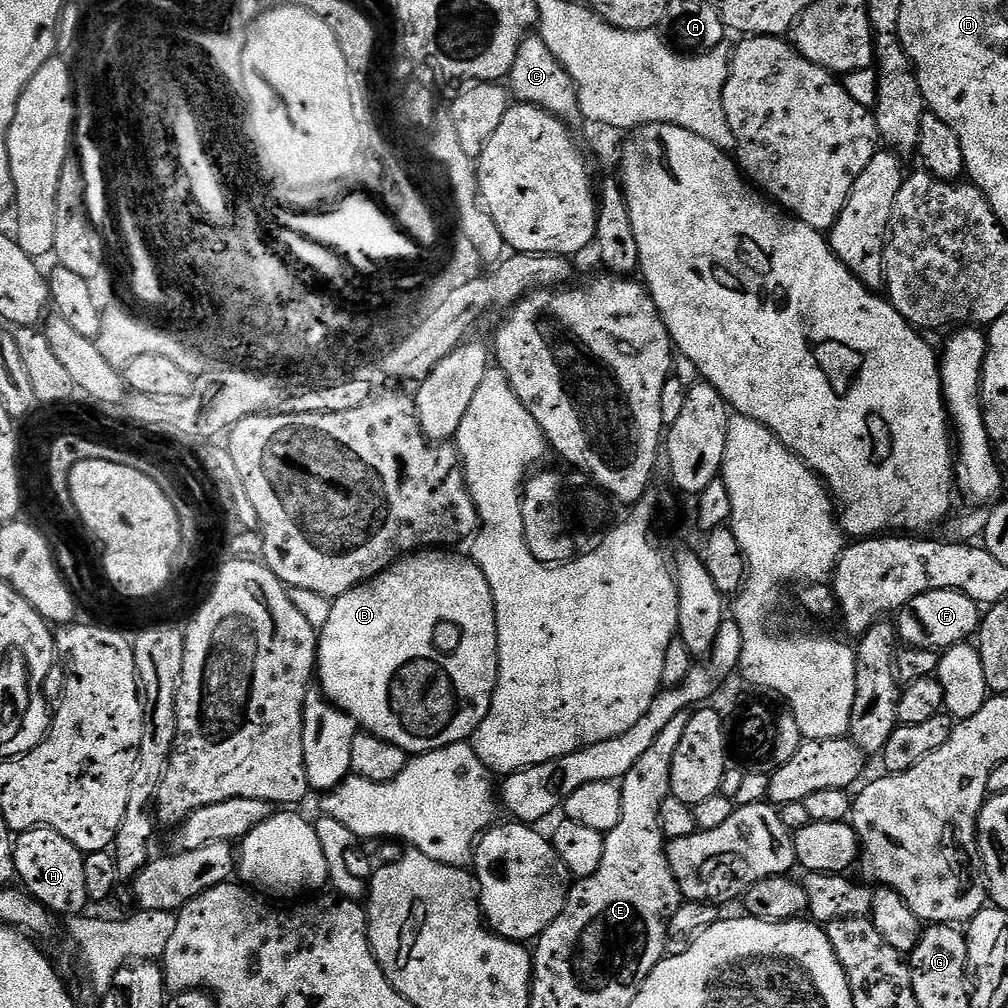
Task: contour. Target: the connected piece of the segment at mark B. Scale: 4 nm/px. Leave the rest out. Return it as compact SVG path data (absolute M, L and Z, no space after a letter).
M421 550L409 554L390 565L385 572L366 580L357 588L351 588L346 594L335 597L331 601L332 609L328 612L328 621L318 632L318 651L316 667L318 682L322 691L332 704L336 704L343 712L354 717L363 731L382 738L394 746L398 746L409 754L433 752L439 748L449 748L451 744L471 741L472 735L482 726L486 714L492 705L496 679L498 678L498 630L496 629L496 611L494 598L490 590L490 582L486 582L486 574L467 555L459 556L456 550Z

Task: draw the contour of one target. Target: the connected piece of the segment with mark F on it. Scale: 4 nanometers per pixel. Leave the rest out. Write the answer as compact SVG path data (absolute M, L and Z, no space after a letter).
M930 590L902 608L894 623L899 639L907 647L947 650L975 637L980 631L981 619L981 605L976 604L966 594L958 590Z

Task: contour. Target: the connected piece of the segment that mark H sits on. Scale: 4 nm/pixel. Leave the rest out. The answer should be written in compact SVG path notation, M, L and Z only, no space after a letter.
M31 828L28 832L21 832L15 837L12 850L12 861L16 867L16 876L22 885L23 891L33 896L39 904L44 905L49 913L61 912L67 918L76 918L81 915L84 907L89 907L90 901L86 894L86 870L84 869L85 853L70 842L70 838L62 838L58 830L53 828Z

